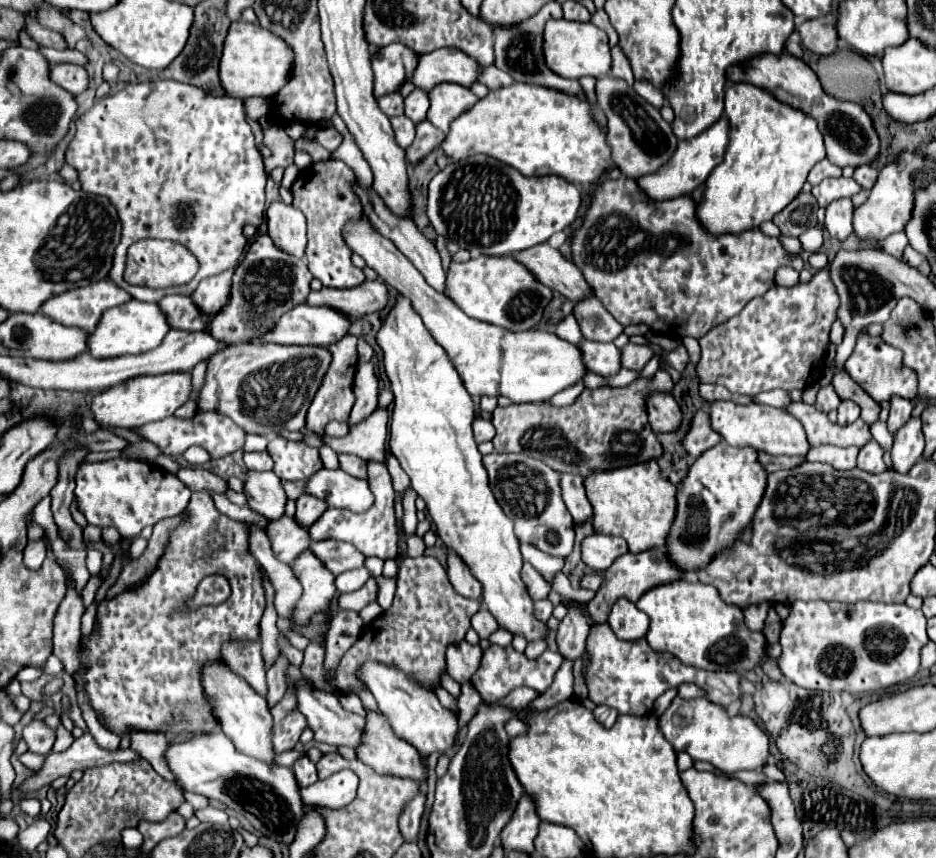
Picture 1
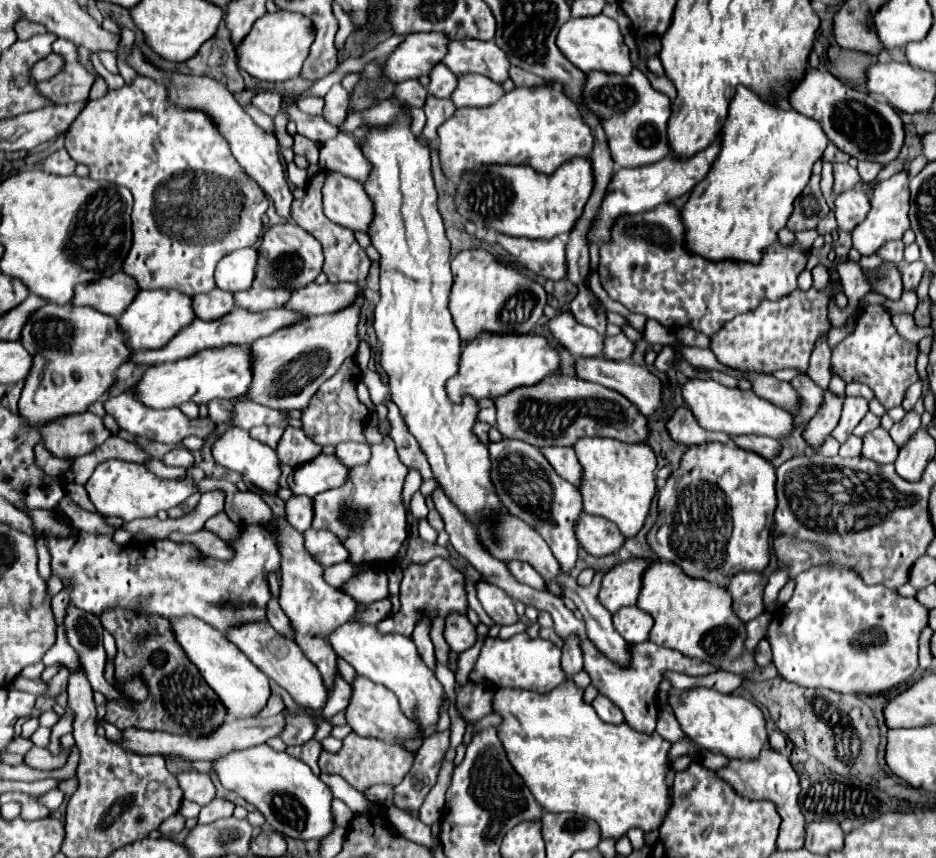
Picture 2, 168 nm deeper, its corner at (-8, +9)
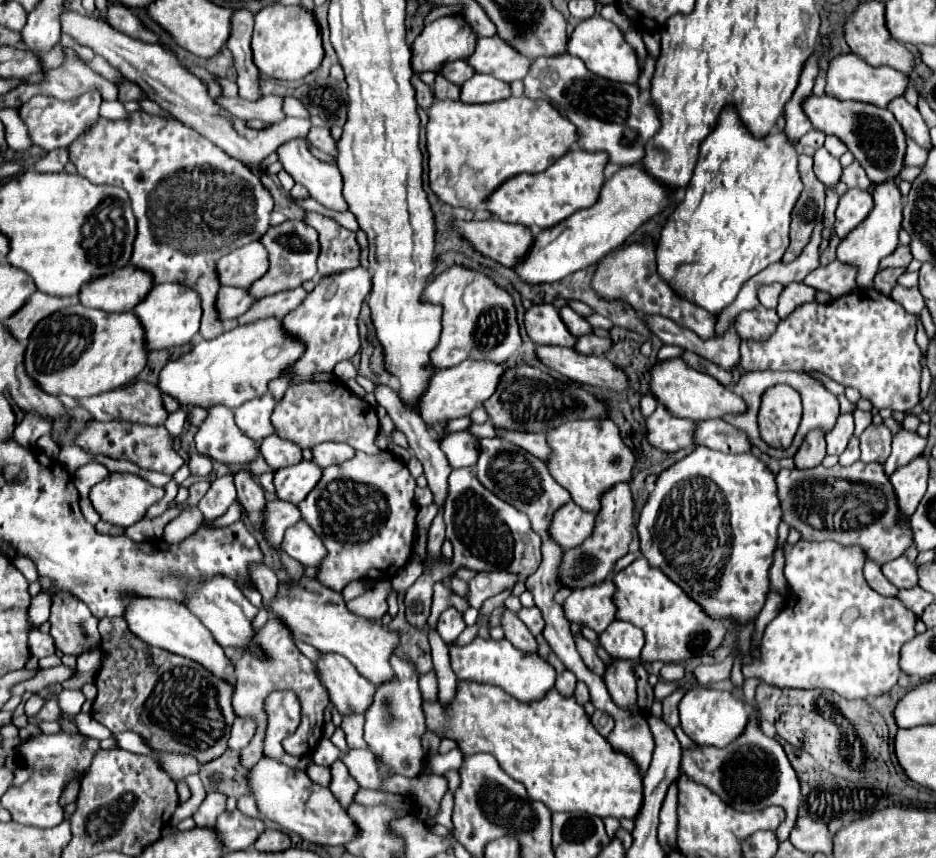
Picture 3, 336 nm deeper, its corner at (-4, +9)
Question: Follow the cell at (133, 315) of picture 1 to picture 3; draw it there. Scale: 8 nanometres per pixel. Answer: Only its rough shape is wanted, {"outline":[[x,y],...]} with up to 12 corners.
{"outline":[[158,284],[134,308],[150,348],[188,344],[200,296]]}

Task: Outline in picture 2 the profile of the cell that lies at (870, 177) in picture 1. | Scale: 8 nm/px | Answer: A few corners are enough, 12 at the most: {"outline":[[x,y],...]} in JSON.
{"outline":[[858,162],[862,182],[870,182],[882,170],[882,164]]}

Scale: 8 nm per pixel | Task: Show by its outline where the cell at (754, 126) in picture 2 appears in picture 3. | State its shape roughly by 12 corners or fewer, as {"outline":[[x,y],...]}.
{"outline":[[734,108],[662,226],[658,276],[720,314],[788,248],[786,134]]}

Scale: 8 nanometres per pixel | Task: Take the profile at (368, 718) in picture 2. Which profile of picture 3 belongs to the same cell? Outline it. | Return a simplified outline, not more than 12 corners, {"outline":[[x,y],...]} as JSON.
{"outline":[[344,656],[314,666],[342,716],[364,714],[376,686]]}

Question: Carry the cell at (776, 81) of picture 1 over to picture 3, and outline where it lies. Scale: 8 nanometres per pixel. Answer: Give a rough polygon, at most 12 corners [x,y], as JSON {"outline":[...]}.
{"outline":[[810,96],[816,130],[838,136],[874,184],[894,182],[906,140],[890,110]]}

